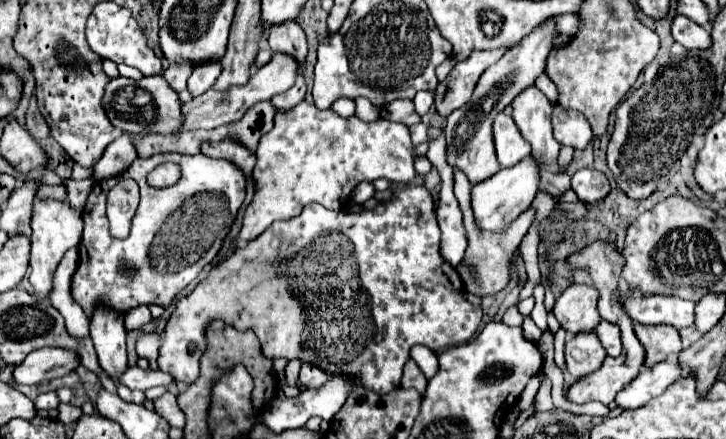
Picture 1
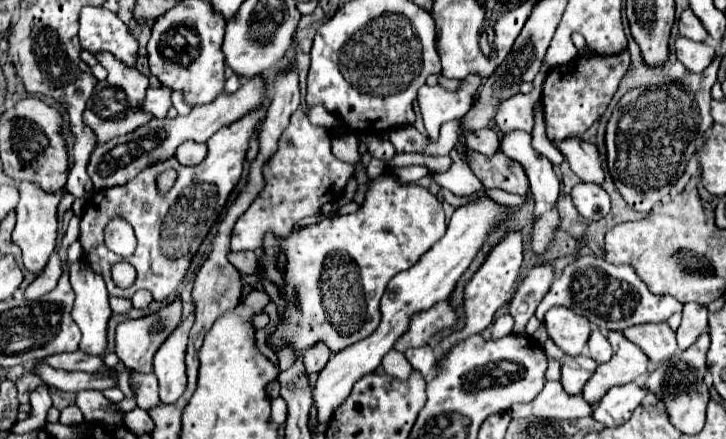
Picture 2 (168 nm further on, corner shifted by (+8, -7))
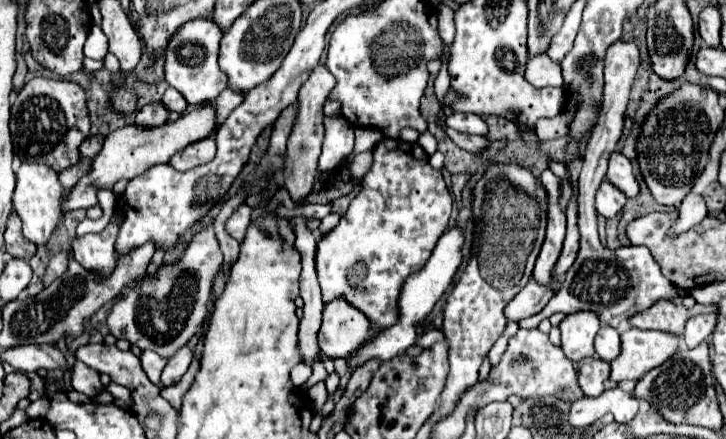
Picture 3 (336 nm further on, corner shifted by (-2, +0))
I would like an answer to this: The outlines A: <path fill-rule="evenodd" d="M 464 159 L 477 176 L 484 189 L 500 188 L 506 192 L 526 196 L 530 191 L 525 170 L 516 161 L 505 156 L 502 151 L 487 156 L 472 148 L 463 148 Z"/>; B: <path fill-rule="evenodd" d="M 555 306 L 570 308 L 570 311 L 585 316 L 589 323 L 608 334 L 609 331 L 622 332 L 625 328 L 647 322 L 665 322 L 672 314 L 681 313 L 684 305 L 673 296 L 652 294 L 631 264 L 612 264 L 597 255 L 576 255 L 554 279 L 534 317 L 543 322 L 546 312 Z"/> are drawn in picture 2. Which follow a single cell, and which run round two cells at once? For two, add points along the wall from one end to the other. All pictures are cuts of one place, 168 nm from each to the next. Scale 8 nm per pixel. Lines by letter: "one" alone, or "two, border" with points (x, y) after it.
A: one
B: one

